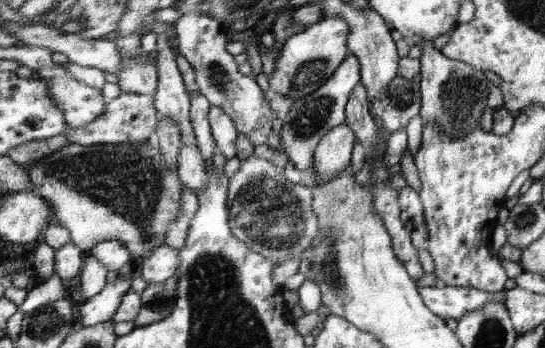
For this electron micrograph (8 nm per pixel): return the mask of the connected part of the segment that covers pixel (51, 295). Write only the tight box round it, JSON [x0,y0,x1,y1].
[18,274,71,313]

